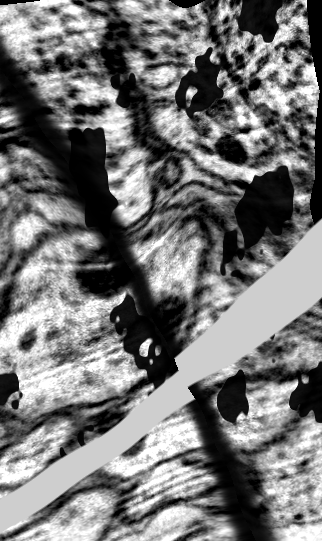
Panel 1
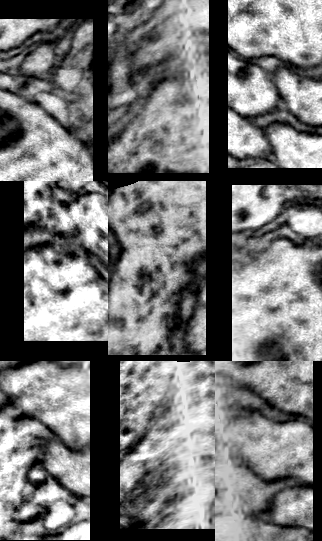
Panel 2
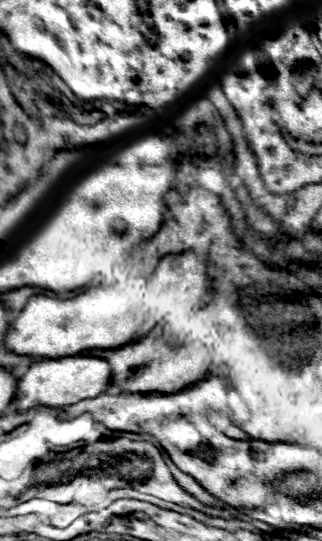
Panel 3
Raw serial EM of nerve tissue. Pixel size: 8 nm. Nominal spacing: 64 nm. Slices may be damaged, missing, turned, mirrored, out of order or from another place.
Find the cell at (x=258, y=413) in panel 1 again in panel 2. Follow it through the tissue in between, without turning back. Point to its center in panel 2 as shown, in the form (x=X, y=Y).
(x=52, y=395)

